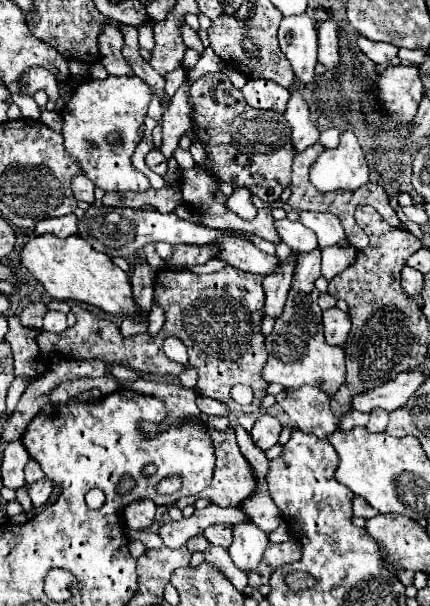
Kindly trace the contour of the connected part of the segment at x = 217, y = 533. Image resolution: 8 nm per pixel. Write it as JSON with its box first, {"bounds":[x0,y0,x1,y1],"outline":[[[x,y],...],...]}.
{"bounds":[204,525,232,547],"outline":[[[212,525],[204,531],[204,537],[212,545],[228,547],[228,545],[232,545],[232,525]]]}

